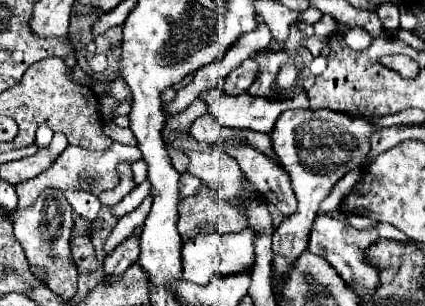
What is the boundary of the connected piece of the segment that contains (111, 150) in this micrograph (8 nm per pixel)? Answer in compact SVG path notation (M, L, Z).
M114 141L106 151L92 151L92 149L84 149L84 147L74 147L74 145L68 145L62 153L60 153L60 159L54 161L52 167L48 167L44 173L40 173L38 177L34 179L28 179L24 183L18 183L16 185L16 193L18 193L18 207L30 207L38 193L46 187L56 187L60 191L66 191L66 189L82 189L82 191L88 191L88 193L94 193L94 195L100 195L108 189L114 189L118 183L120 183L120 175L118 175L118 165L122 161L126 163L134 163L134 161L140 161L142 155L138 153L138 147L136 145L124 145L124 143L118 143Z

